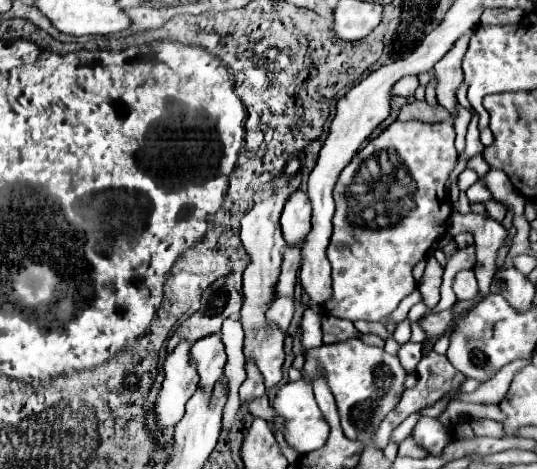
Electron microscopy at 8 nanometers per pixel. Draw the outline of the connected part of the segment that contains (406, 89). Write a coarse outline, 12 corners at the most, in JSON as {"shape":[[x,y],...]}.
{"shape":[[404,77],[392,95],[410,97],[418,87],[416,77]]}

